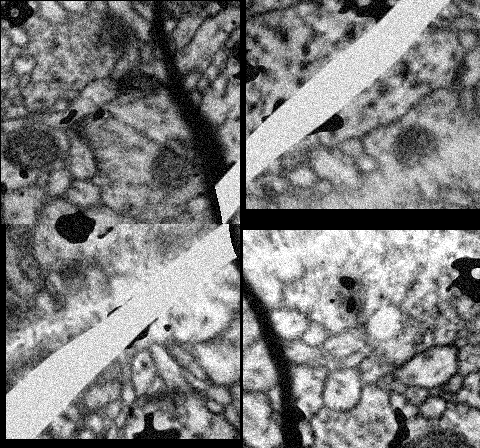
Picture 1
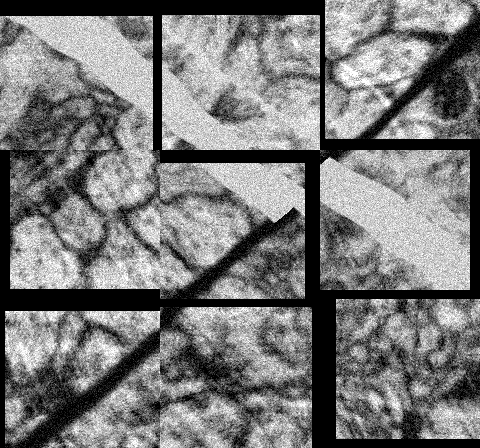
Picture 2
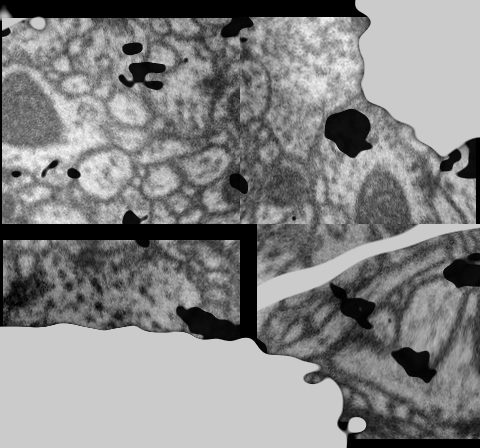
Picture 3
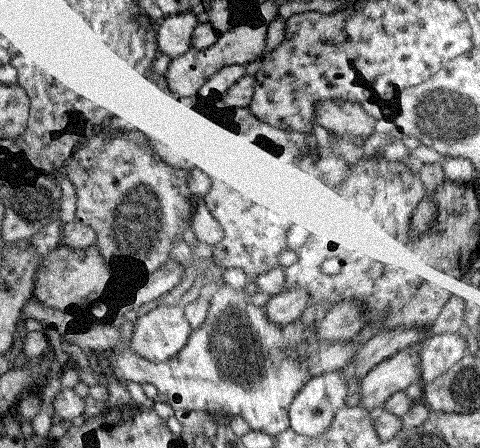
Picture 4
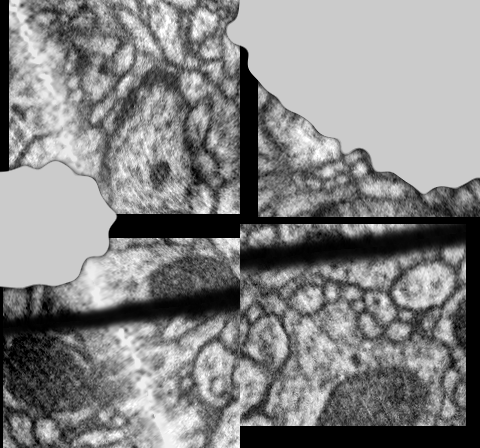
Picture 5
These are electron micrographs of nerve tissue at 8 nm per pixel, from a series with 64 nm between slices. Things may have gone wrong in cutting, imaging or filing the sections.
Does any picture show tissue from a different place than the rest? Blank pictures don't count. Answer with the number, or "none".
2

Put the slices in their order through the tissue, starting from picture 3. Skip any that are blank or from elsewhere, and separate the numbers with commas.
3, 4, 1, 5

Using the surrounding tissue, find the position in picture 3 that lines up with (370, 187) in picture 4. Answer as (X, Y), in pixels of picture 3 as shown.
(116, 22)

